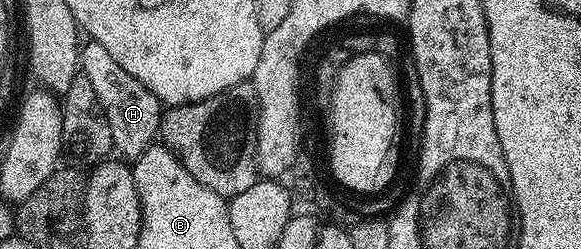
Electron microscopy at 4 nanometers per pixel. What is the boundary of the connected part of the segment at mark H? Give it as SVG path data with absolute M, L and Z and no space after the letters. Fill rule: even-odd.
M92 39L86 40L79 53L79 65L83 75L91 79L95 87L95 95L99 95L103 111L107 115L107 123L111 123L111 139L114 150L122 158L136 159L147 151L147 147L158 140L163 116L163 102L155 96L135 75L127 75L119 63L107 52L103 43Z

